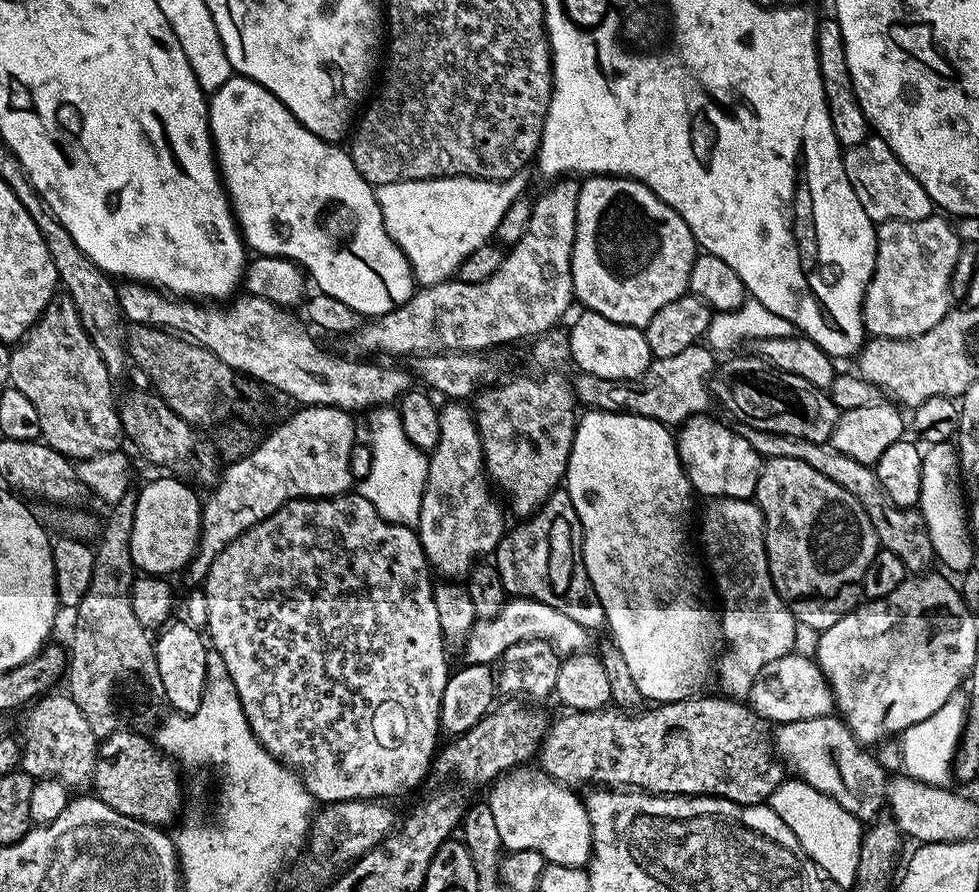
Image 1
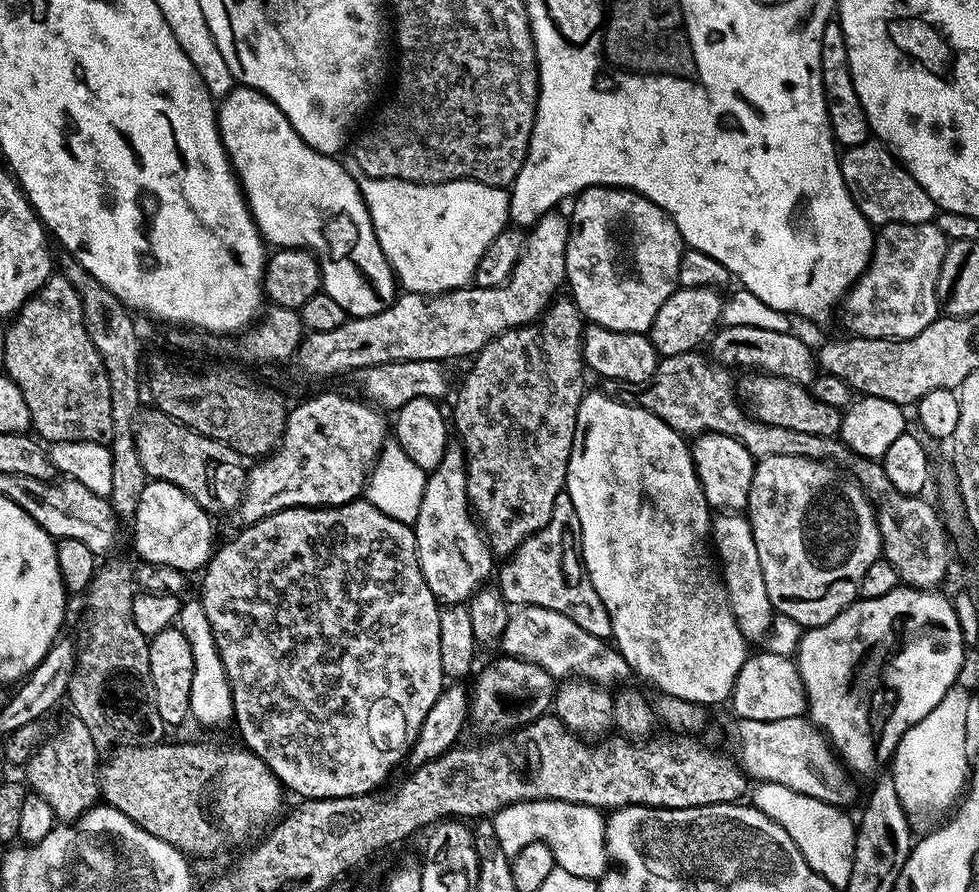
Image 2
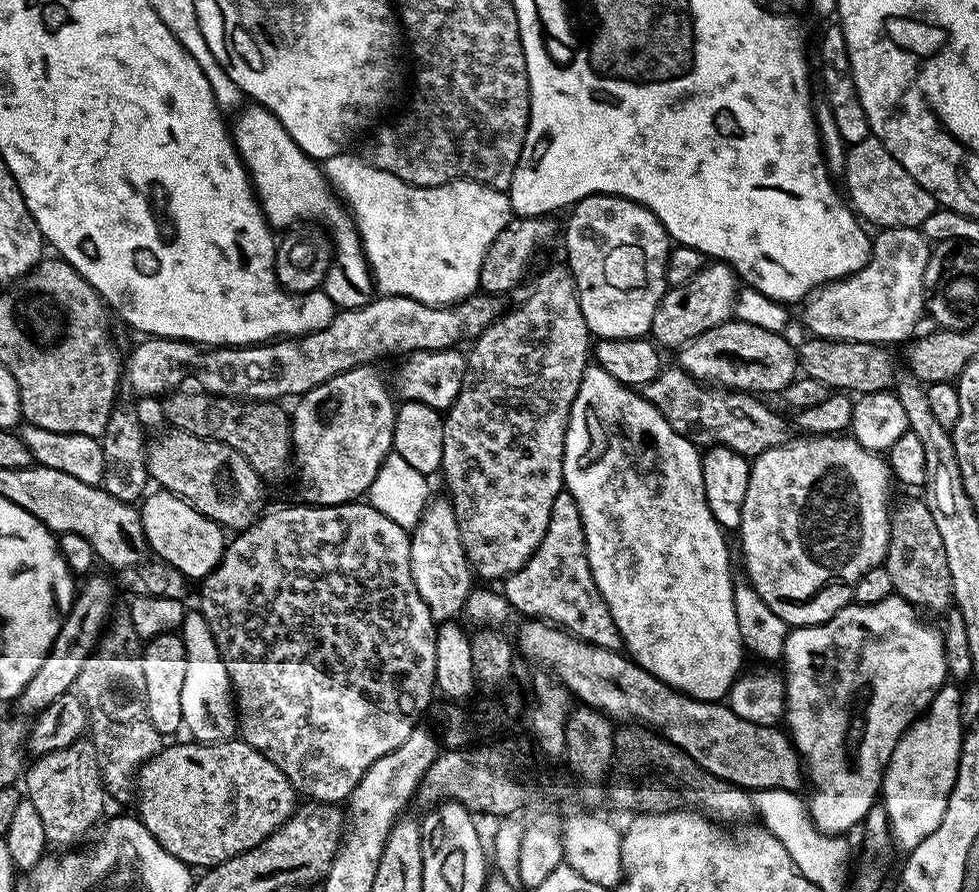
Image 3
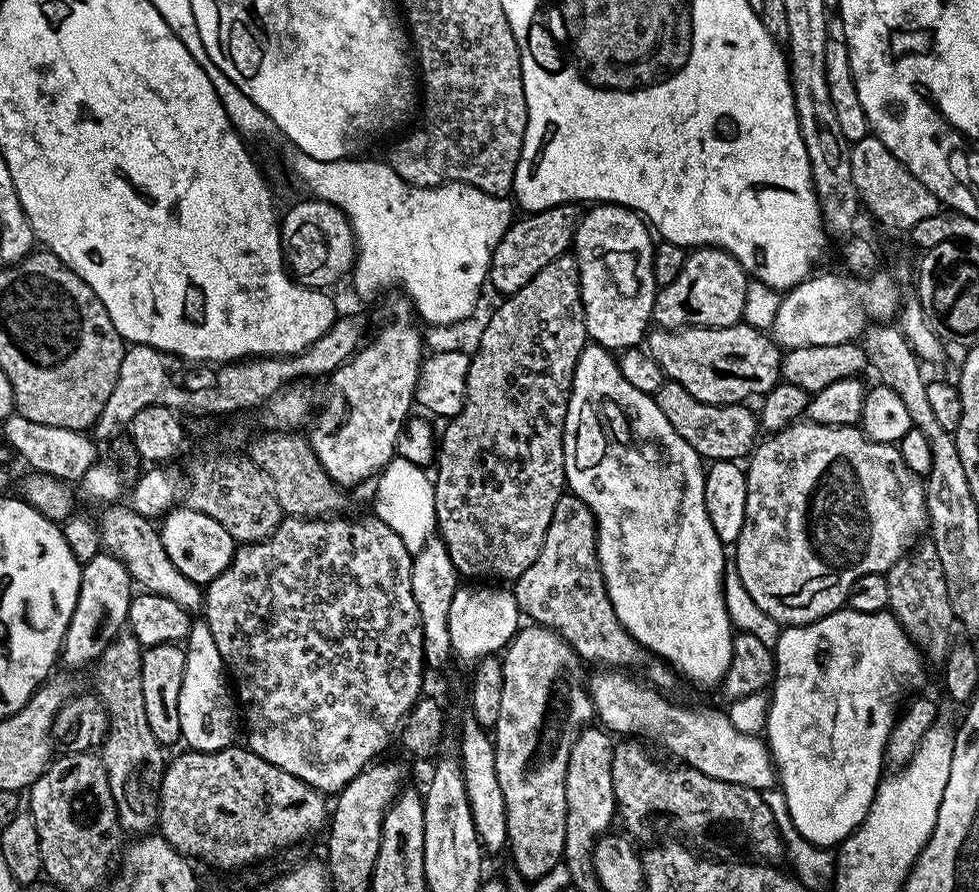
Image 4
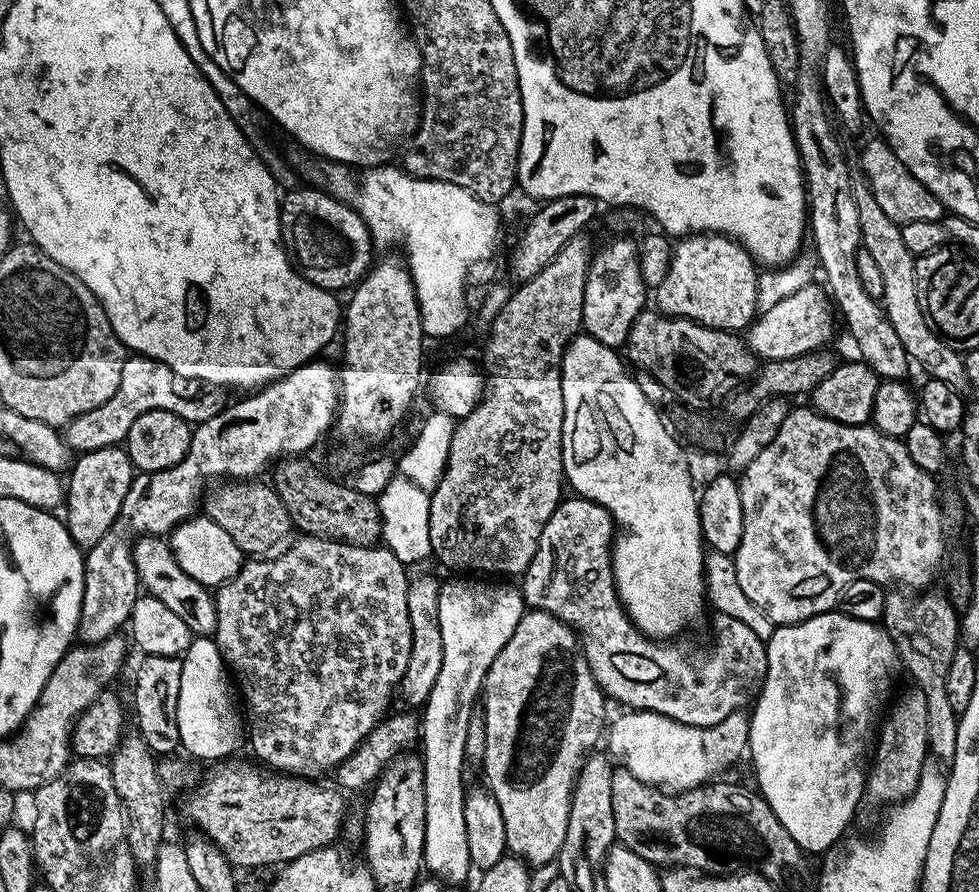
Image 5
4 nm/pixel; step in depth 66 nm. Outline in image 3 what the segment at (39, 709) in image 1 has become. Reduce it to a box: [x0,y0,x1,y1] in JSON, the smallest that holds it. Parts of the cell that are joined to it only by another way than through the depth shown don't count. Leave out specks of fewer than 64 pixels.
[22,738,106,850]

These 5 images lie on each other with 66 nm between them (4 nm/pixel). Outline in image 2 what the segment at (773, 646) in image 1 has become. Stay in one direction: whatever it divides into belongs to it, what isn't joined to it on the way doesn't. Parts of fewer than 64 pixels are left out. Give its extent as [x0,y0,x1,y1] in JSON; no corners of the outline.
[710,511,774,642]

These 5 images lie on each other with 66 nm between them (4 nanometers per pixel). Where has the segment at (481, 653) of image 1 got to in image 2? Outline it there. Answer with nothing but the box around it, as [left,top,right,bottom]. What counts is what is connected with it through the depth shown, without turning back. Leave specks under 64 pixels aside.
[502,606,631,686]

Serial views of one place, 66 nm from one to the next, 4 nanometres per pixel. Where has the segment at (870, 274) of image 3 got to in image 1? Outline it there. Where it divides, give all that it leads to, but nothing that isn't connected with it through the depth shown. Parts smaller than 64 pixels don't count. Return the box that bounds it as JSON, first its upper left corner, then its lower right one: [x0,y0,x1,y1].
[864,214,962,340]

